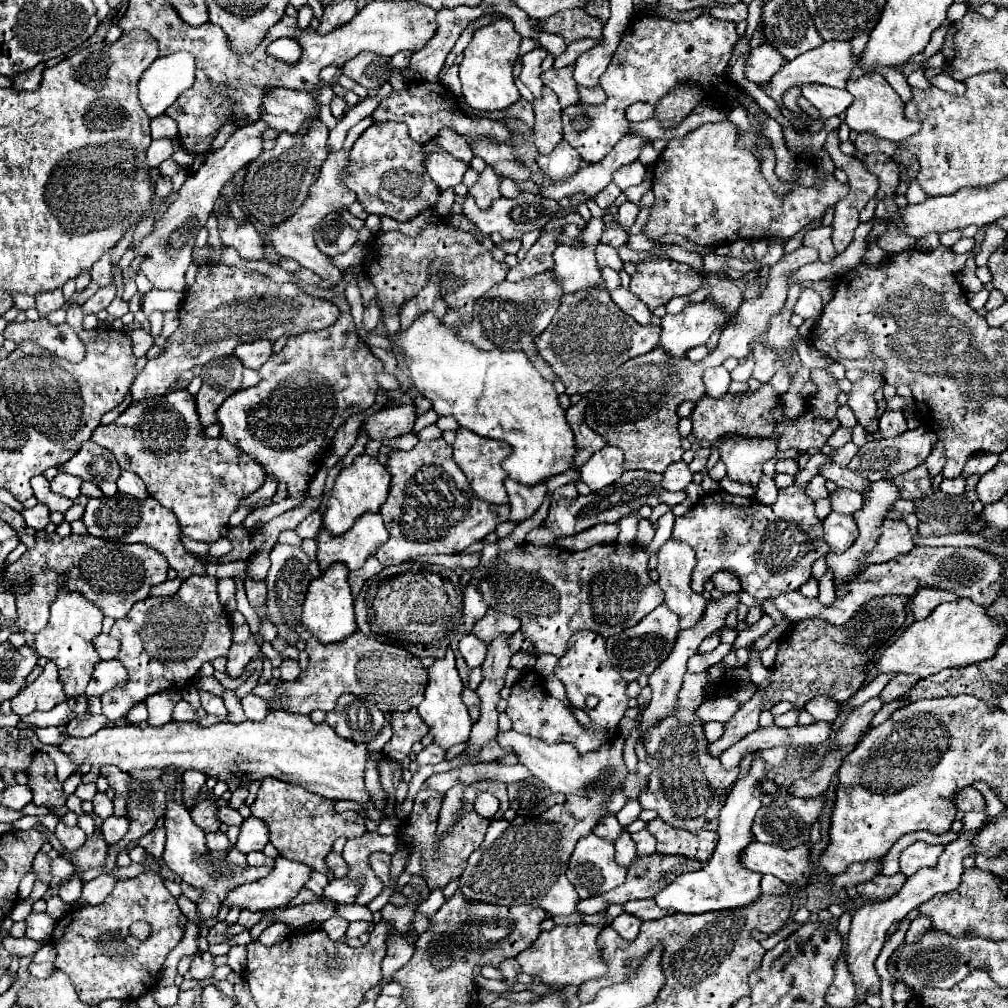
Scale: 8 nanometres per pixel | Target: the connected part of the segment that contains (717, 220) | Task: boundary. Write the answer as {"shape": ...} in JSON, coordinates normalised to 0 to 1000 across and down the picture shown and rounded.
{"shape":[[[717,119],[711,123],[697,123],[682,131],[678,137],[664,139],[662,149],[658,149],[656,155],[652,157],[648,165],[648,187],[646,187],[650,192],[650,200],[646,204],[646,214],[638,230],[646,236],[670,230],[689,242],[705,246],[727,242],[731,236],[735,238],[757,238],[767,234],[787,236],[797,224],[814,216],[822,206],[826,206],[834,196],[842,192],[842,183],[832,181],[828,175],[820,171],[809,171],[807,185],[795,185],[793,175],[795,169],[791,165],[787,179],[777,179],[787,183],[787,187],[779,194],[773,194],[765,187],[765,183],[757,177],[751,155],[741,147],[733,147],[733,127],[727,121]]]}

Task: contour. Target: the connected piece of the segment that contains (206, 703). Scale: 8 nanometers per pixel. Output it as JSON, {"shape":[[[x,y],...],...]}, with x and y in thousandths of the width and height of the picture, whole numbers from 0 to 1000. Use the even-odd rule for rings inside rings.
{"shape":[[[197,685],[197,690],[199,690],[199,700],[205,708],[213,708],[213,710],[219,710],[219,712],[225,710],[225,702],[223,702],[223,698],[217,690],[211,690],[203,685]]]}

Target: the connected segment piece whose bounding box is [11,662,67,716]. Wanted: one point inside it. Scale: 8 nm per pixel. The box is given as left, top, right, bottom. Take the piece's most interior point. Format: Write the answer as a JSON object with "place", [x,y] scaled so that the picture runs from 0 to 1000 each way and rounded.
{"place":[46,687]}

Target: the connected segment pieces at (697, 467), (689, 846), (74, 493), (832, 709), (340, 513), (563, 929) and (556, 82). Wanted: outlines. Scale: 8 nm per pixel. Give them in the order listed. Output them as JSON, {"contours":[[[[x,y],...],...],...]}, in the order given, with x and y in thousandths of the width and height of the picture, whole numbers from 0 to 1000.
{"contours":[[[[693,444],[693,446],[689,448],[688,458],[684,460],[686,468],[695,468],[695,466],[699,464],[699,460],[701,460],[701,454],[703,454],[703,444]]],[[[650,812],[642,817],[642,823],[652,831],[654,847],[674,847],[689,853],[703,853],[711,839],[711,825],[693,825],[693,829],[686,825],[678,825],[662,819],[658,813]]],[[[57,470],[53,476],[51,476],[51,486],[59,492],[64,492],[68,496],[74,496],[80,488],[78,488],[78,482],[80,482],[80,476],[70,472],[70,470]]],[[[811,690],[799,698],[799,704],[811,714],[811,716],[826,716],[830,712],[830,696],[824,696],[820,690]]],[[[358,450],[350,456],[350,460],[342,466],[336,468],[328,494],[324,498],[324,508],[322,508],[322,524],[328,530],[342,530],[352,518],[354,514],[358,514],[364,508],[376,508],[376,502],[384,496],[384,488],[386,488],[386,478],[388,478],[388,470],[382,462],[376,460],[374,454],[366,452],[366,450]]],[[[551,919],[547,925],[537,925],[531,937],[513,948],[517,962],[525,968],[535,968],[541,978],[559,980],[563,976],[574,978],[582,972],[590,972],[602,966],[602,956],[598,956],[592,940],[592,927],[596,919]]],[[[563,65],[559,69],[539,71],[537,79],[539,79],[541,85],[545,85],[555,95],[557,107],[563,107],[563,105],[568,105],[568,103],[576,103],[576,95],[572,91],[572,83],[568,79],[568,65]]]]}

